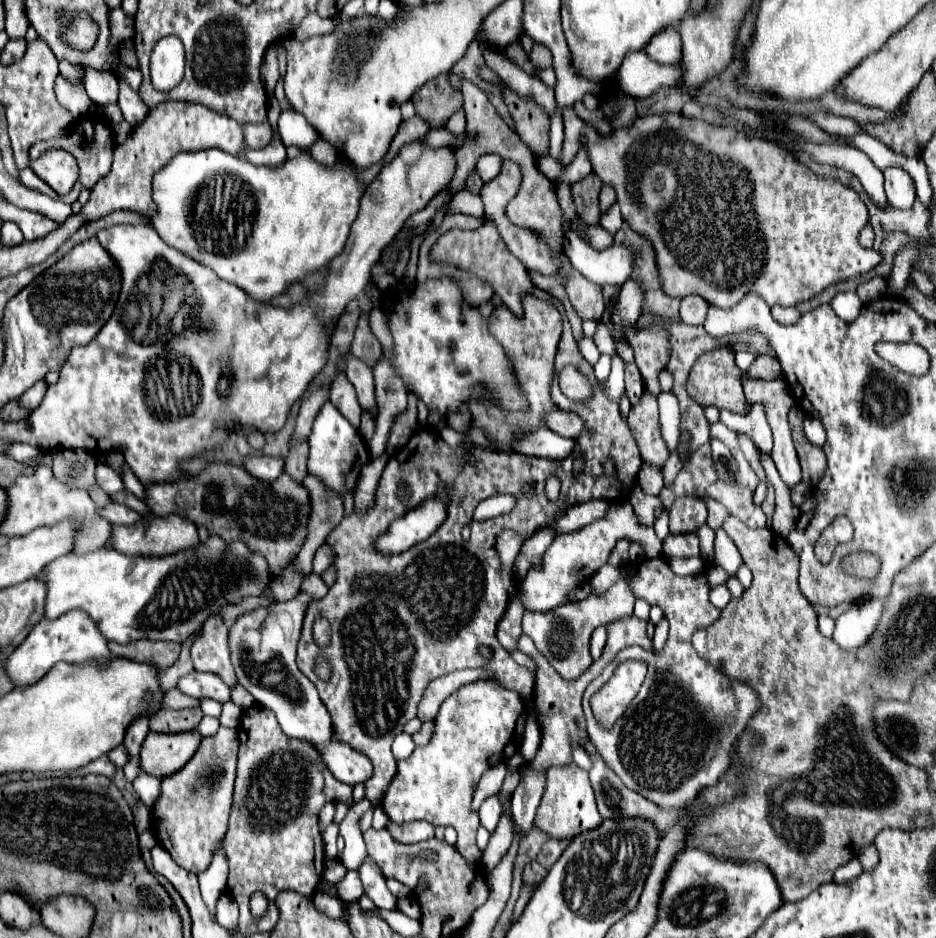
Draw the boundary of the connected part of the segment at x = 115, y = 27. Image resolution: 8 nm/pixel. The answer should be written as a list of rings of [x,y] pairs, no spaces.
[[[114,8],[110,12],[110,28],[112,42],[124,42],[134,36],[134,16],[128,16],[122,8]]]

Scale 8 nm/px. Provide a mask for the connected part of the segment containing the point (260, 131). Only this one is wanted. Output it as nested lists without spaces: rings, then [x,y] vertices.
[[[260,122],[260,124],[244,124],[242,132],[244,132],[244,144],[248,148],[264,148],[270,138],[272,138],[272,130],[268,130],[270,124],[268,122]]]

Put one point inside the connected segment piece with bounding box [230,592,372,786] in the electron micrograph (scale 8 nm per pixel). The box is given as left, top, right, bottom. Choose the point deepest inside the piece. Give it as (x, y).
(263, 642)

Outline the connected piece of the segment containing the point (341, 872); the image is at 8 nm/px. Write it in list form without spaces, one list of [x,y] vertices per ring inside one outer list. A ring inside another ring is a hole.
[[[326,858],[325,860],[334,860],[333,863],[325,869],[323,877],[331,883],[339,882],[347,872],[346,867],[338,860]]]

